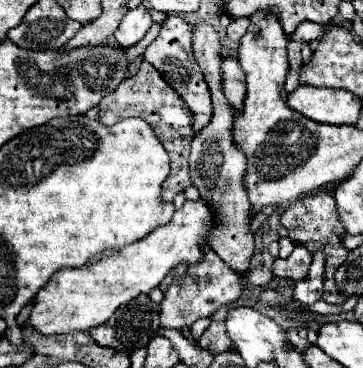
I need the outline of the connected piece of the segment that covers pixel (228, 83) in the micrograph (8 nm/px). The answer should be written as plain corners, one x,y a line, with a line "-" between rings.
223,59
223,93
229,101
229,105
233,105
237,109
237,115
243,113
243,101
245,101
245,73
239,65
237,59

